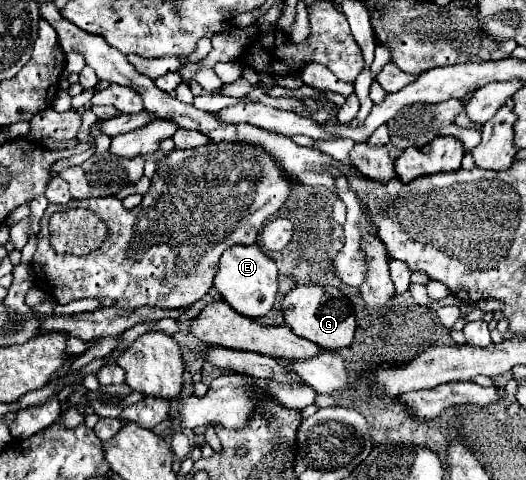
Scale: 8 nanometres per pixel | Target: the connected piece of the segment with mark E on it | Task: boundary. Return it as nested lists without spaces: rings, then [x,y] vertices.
[[[237,245],[221,255],[219,271],[213,285],[221,293],[223,301],[229,303],[239,315],[245,315],[249,319],[259,319],[265,317],[275,305],[277,291],[279,291],[279,275],[277,275],[275,261],[269,259],[259,249],[259,245],[247,245],[247,247]]]

